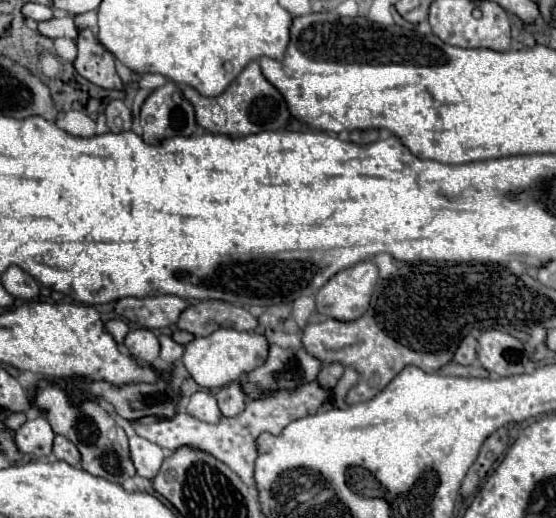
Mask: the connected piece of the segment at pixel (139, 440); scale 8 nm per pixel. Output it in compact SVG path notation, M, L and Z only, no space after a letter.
M132 436L130 438L130 456L136 466L138 476L152 480L156 476L158 468L162 466L164 450L142 436Z

